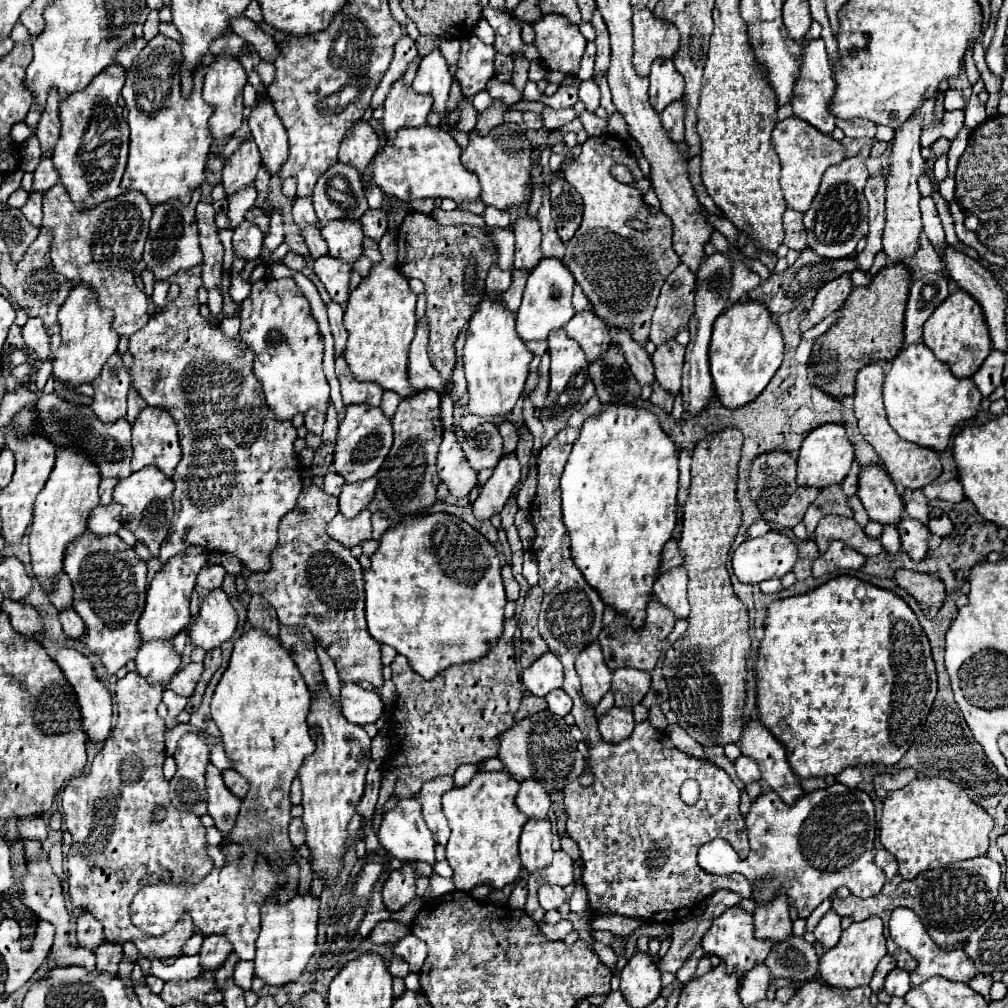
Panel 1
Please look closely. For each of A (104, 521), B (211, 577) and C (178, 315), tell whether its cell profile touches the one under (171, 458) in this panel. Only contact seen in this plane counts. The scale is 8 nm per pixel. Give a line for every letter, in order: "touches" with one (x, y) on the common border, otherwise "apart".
A: apart
B: apart
C: touches (177, 432)

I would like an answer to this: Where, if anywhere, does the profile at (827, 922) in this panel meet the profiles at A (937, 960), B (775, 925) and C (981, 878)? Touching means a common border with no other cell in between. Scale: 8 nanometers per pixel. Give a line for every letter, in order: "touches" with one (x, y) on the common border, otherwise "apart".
A: apart
B: apart
C: touches (837, 913)

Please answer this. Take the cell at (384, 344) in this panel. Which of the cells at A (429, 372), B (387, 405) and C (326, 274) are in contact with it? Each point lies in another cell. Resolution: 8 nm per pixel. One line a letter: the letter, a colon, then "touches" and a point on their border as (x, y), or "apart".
A: touches (408, 358)
B: touches (395, 392)
C: touches (348, 299)

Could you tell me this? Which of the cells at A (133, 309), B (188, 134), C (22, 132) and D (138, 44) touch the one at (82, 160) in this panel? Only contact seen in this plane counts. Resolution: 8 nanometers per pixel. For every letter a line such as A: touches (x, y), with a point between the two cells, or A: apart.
A: touches (88, 206)
B: touches (127, 153)
C: apart
D: touches (120, 65)

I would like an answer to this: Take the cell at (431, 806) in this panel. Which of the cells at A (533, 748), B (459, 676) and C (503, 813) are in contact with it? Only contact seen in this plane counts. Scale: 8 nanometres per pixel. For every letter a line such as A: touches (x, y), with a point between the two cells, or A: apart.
A: apart
B: touches (433, 779)
C: touches (444, 815)

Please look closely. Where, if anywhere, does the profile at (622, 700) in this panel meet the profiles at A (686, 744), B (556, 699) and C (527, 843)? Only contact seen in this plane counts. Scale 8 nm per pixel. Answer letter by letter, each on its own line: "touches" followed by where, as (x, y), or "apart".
A: apart
B: apart
C: apart

